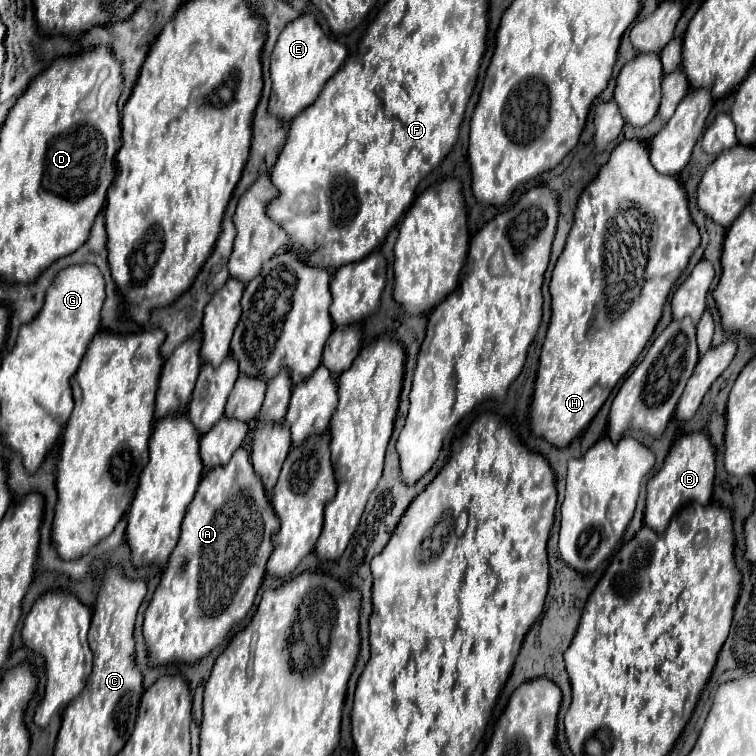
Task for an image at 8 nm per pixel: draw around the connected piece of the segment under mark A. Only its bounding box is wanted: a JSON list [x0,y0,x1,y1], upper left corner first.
[144,448,278,666]

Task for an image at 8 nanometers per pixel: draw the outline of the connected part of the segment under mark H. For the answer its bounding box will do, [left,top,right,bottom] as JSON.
[530,140,700,448]

